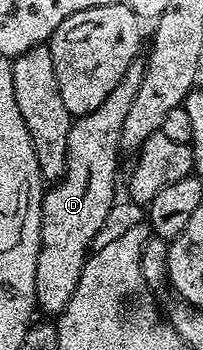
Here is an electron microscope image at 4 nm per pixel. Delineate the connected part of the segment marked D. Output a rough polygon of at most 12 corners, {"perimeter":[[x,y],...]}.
{"perimeter":[[133,62],[74,117],[41,200],[36,309],[59,316],[113,210]]}

